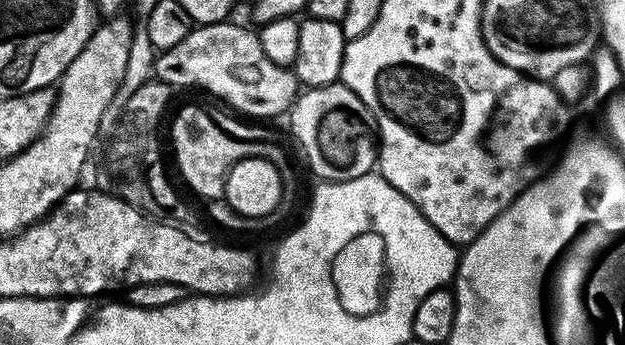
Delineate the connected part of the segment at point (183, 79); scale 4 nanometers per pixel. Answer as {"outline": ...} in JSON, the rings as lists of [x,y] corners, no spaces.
{"outline":[[[201,24],[192,27],[181,42],[172,48],[164,48],[155,57],[154,79],[170,84],[172,89],[204,88],[215,96],[220,96],[227,104],[232,104],[239,112],[247,116],[279,116],[288,111],[297,99],[301,85],[290,67],[270,60],[263,50],[258,35],[254,31],[242,28],[239,24]]]}

